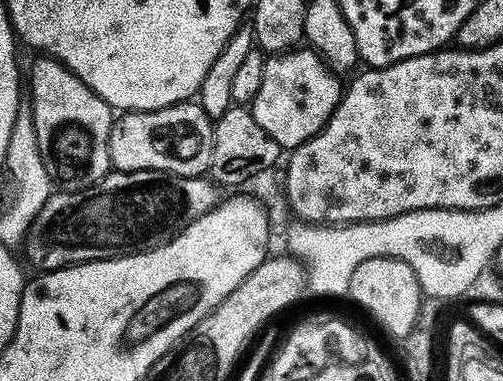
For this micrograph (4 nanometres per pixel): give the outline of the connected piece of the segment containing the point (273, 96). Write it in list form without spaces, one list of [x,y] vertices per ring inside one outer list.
[[[299,46],[292,51],[268,55],[265,59],[265,75],[261,77],[261,90],[257,90],[257,98],[253,98],[253,102],[249,106],[251,113],[253,114],[253,118],[257,118],[257,123],[265,129],[265,134],[269,134],[269,138],[273,138],[277,143],[279,143],[280,149],[290,150],[297,146],[301,146],[301,142],[305,142],[309,138],[313,138],[321,129],[323,129],[325,122],[333,114],[333,110],[339,105],[339,99],[343,97],[345,84],[344,81],[341,82],[338,78],[340,77],[327,66],[319,53],[307,46]]]

